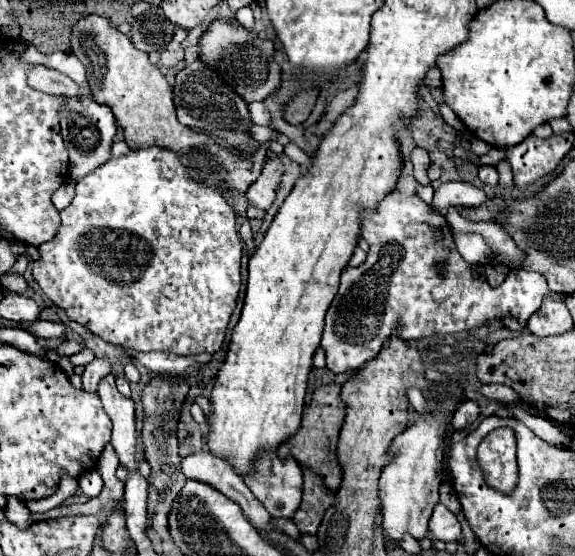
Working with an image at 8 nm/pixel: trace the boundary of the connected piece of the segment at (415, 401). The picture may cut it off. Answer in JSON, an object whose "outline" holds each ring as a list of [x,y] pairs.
{"outline":[[[410,388],[407,393],[410,405],[417,413],[426,413],[428,408],[426,407],[426,398],[423,393],[416,389]]]}

